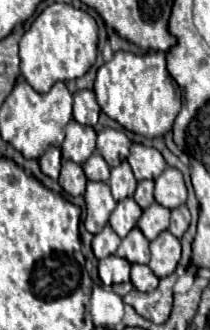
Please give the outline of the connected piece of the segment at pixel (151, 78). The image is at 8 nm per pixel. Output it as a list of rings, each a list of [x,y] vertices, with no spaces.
[[[115,52],[115,56],[97,70],[95,96],[101,110],[111,120],[143,138],[157,138],[167,134],[181,110],[181,92],[165,68],[163,52],[149,52],[143,56],[131,52]]]

